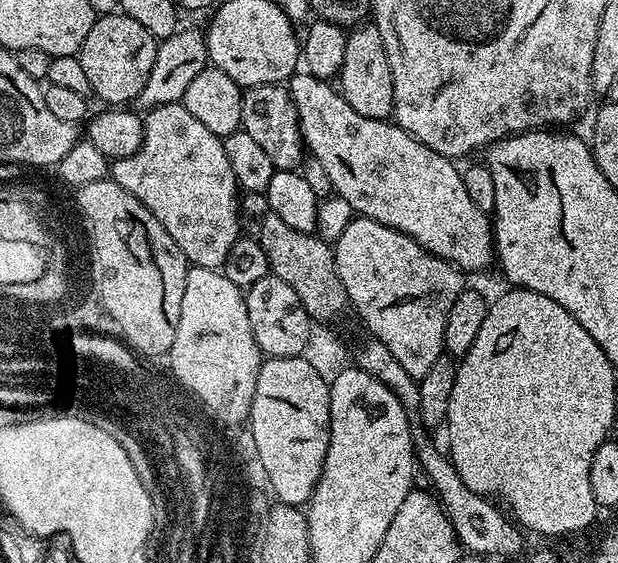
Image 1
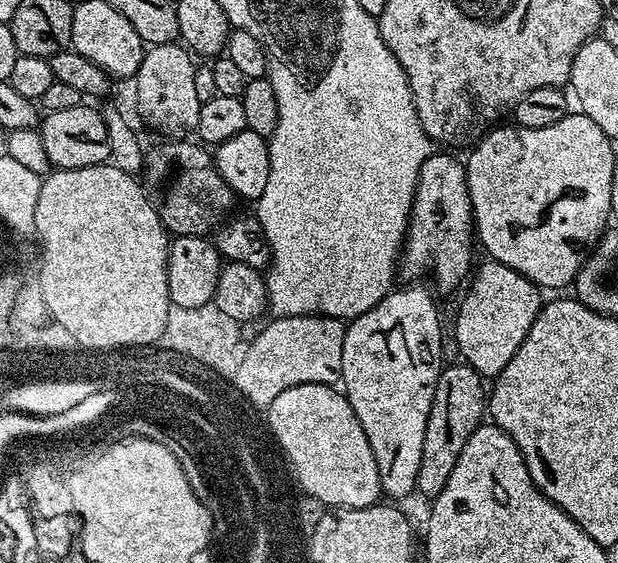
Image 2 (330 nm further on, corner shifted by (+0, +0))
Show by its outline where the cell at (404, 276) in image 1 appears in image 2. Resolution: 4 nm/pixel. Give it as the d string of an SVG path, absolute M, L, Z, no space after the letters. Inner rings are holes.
M440 150L435 154L426 158L426 162L422 162L422 170L420 171L420 180L416 184L416 192L412 195L412 213L408 215L408 231L404 233L404 247L402 249L403 263L408 263L408 268L412 272L420 272L423 268L428 268L432 264L432 280L436 283L434 285L435 291L452 292L460 283L463 285L469 279L470 273L473 271L474 263L472 264L472 240L474 244L474 221L472 219L472 203L470 202L470 190L468 189L468 174L463 163L460 164L452 156L447 156L447 151Z

